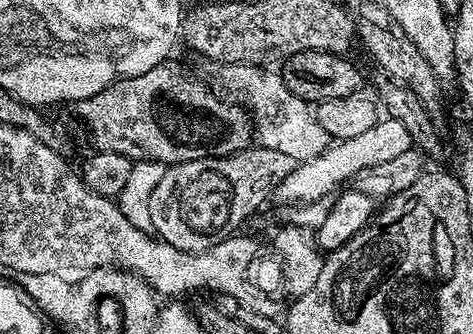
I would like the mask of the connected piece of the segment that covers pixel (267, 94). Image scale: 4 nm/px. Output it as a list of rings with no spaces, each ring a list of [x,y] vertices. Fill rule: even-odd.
[[[220,63],[214,70],[216,81],[228,91],[226,94],[236,95],[231,97],[249,112],[253,124],[253,139],[258,146],[285,153],[285,157],[296,161],[316,159],[328,149],[329,137],[319,124],[319,116],[312,104],[294,96],[283,84],[278,70],[258,67],[252,63]]]

